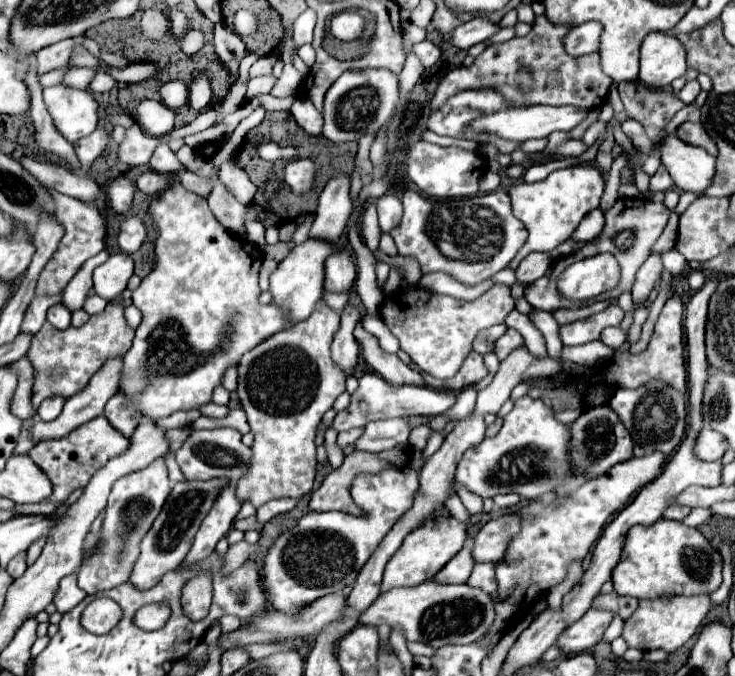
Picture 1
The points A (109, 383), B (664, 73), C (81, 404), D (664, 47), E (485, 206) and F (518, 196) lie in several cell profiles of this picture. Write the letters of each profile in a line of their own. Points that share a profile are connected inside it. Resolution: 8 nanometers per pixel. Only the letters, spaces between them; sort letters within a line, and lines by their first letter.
A C
B D
E
F

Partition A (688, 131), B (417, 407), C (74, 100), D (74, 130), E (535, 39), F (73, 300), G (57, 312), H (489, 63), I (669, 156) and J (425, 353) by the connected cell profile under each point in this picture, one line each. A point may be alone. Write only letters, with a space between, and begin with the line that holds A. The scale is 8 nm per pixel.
A
B
C D
E H
F
G
I
J

